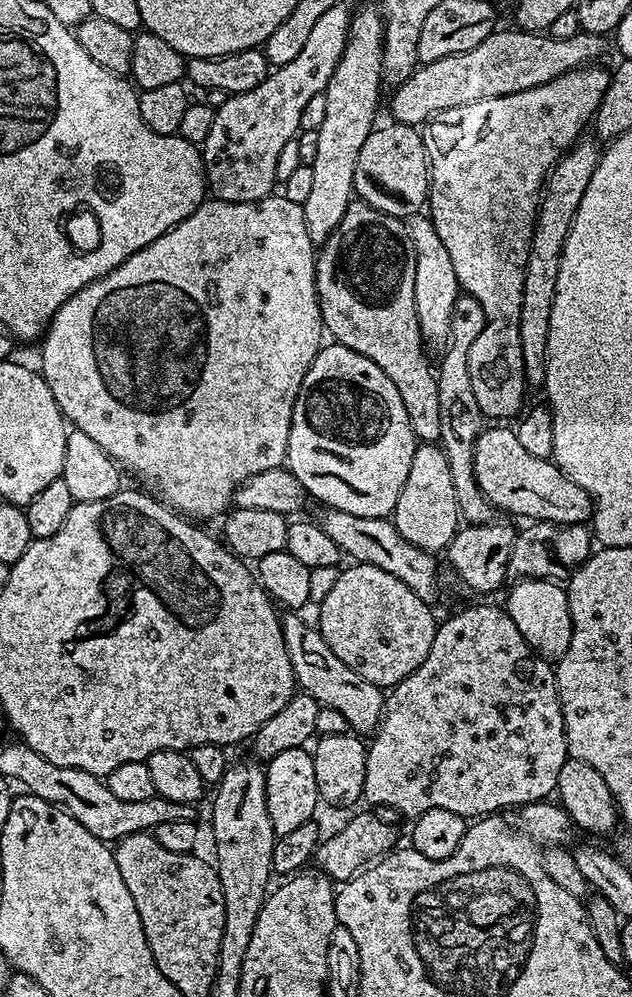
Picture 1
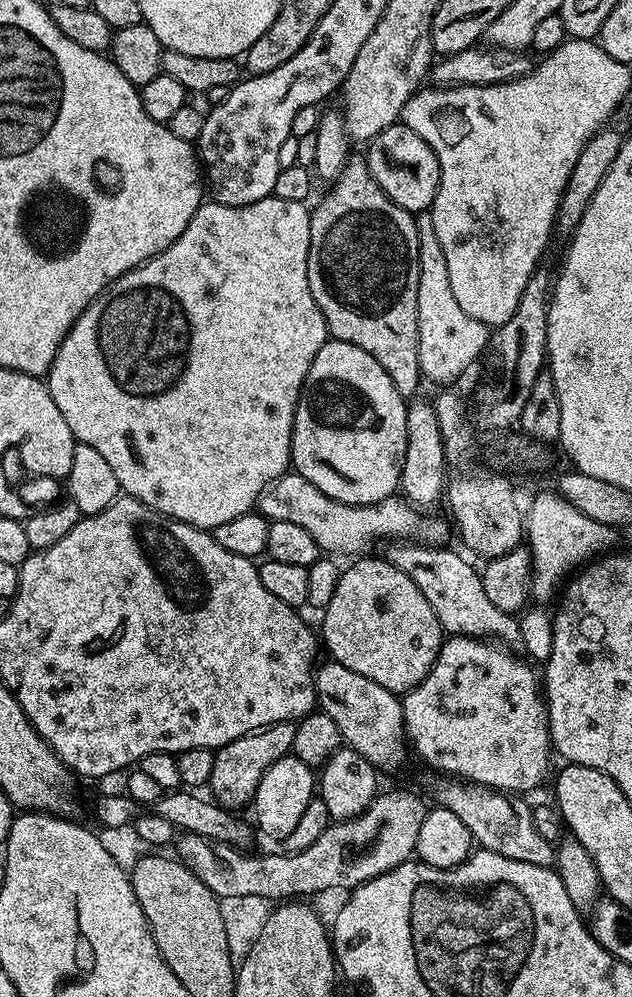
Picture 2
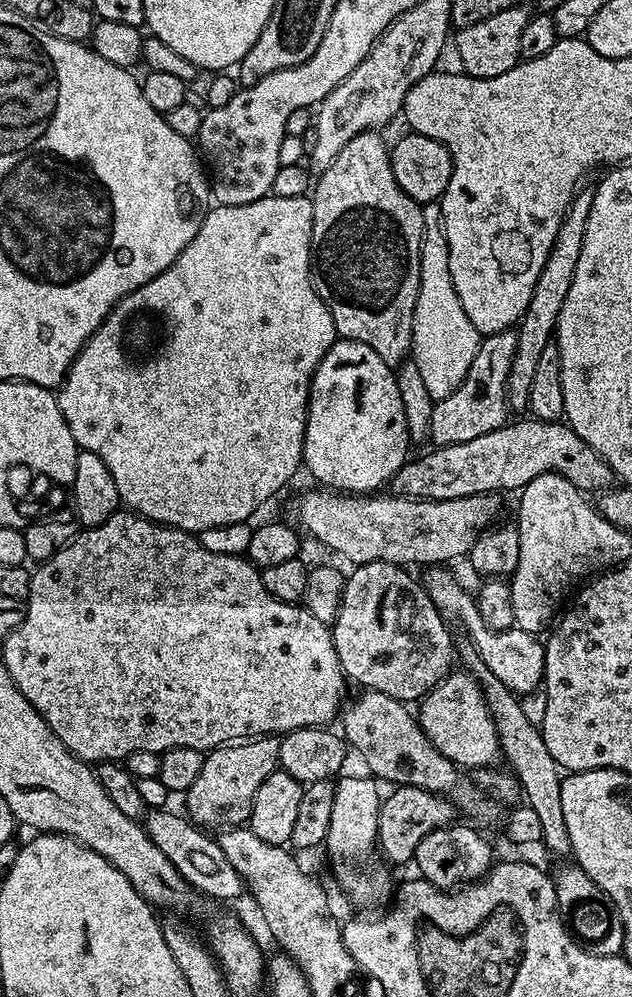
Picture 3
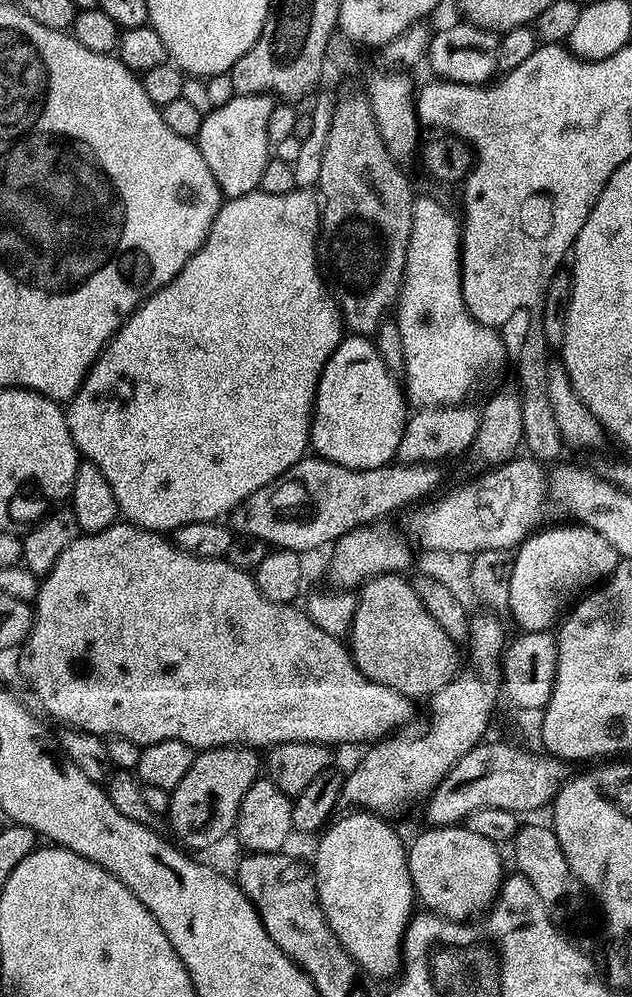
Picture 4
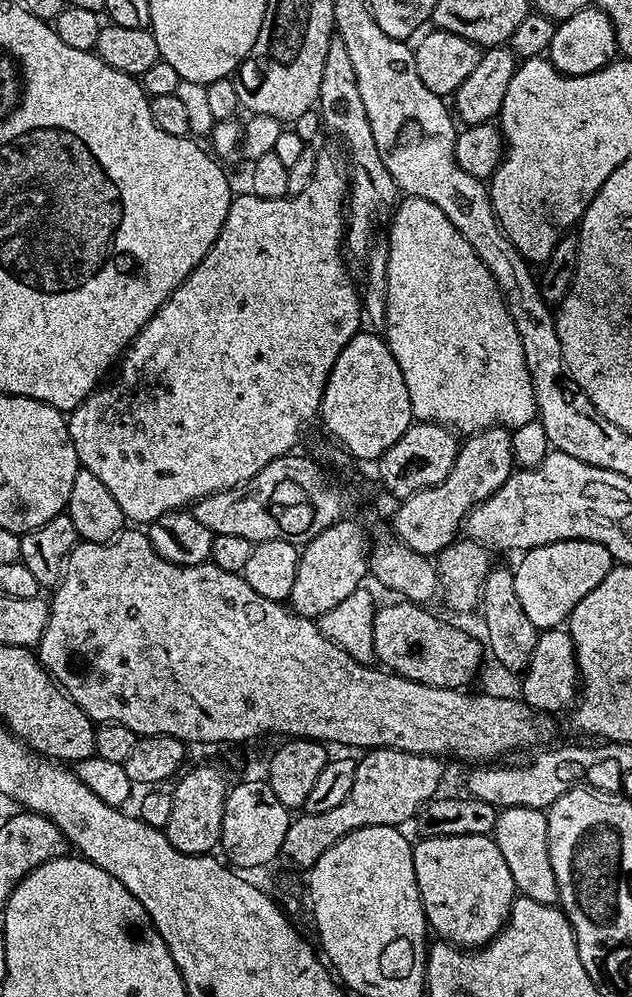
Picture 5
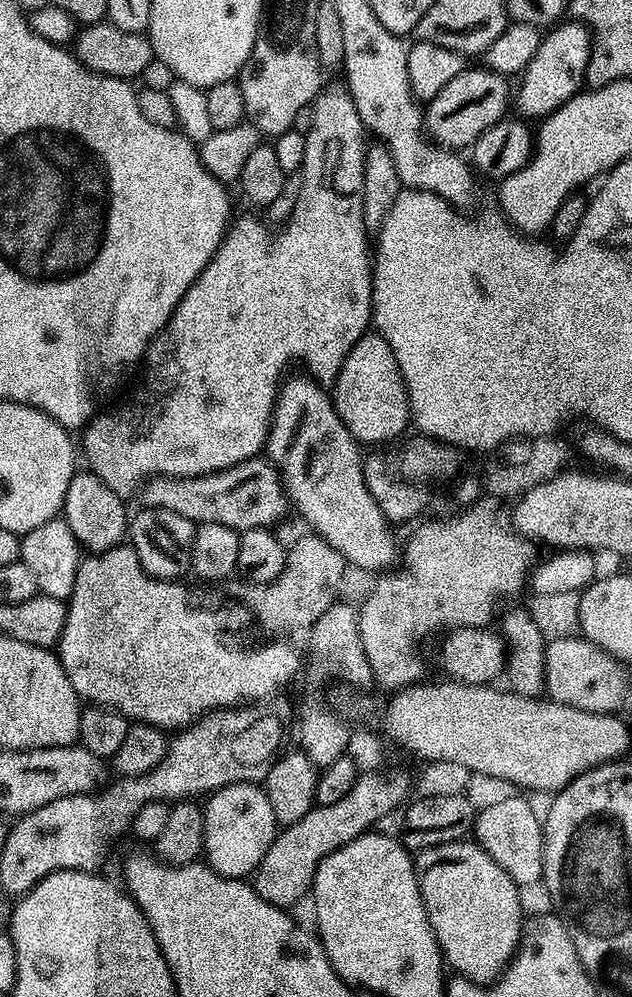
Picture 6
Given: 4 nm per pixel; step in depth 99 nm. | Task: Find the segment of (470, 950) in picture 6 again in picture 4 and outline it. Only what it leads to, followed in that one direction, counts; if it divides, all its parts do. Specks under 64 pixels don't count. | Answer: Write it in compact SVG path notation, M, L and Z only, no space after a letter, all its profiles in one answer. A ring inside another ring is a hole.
M428 826L425 832L416 836L416 841L407 849L408 869L412 879L412 890L417 901L420 900L425 909L447 920L467 922L491 908L496 895L500 893L500 885L506 879L504 864L500 861L501 849L490 838L482 838L482 834L474 834L467 826Z

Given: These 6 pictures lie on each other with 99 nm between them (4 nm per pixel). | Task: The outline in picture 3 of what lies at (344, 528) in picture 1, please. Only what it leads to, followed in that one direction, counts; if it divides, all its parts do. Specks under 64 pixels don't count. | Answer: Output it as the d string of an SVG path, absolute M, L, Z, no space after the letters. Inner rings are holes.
M428 566L423 569L422 583L430 594L434 606L441 616L449 621L457 620L464 627L463 635L472 641L478 650L482 662L490 666L494 678L502 682L513 694L525 694L541 687L544 682L544 644L535 635L523 632L518 627L511 627L505 632L495 632L482 622L482 614L478 614L475 595L467 592L458 581L452 577L451 567ZM452 619L452 620L451 620Z

